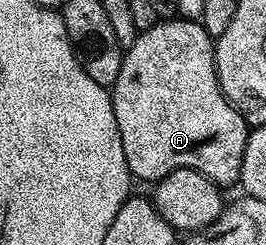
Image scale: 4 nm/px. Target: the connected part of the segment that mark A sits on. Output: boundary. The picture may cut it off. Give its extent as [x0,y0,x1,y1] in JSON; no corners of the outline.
[110,16,250,188]

